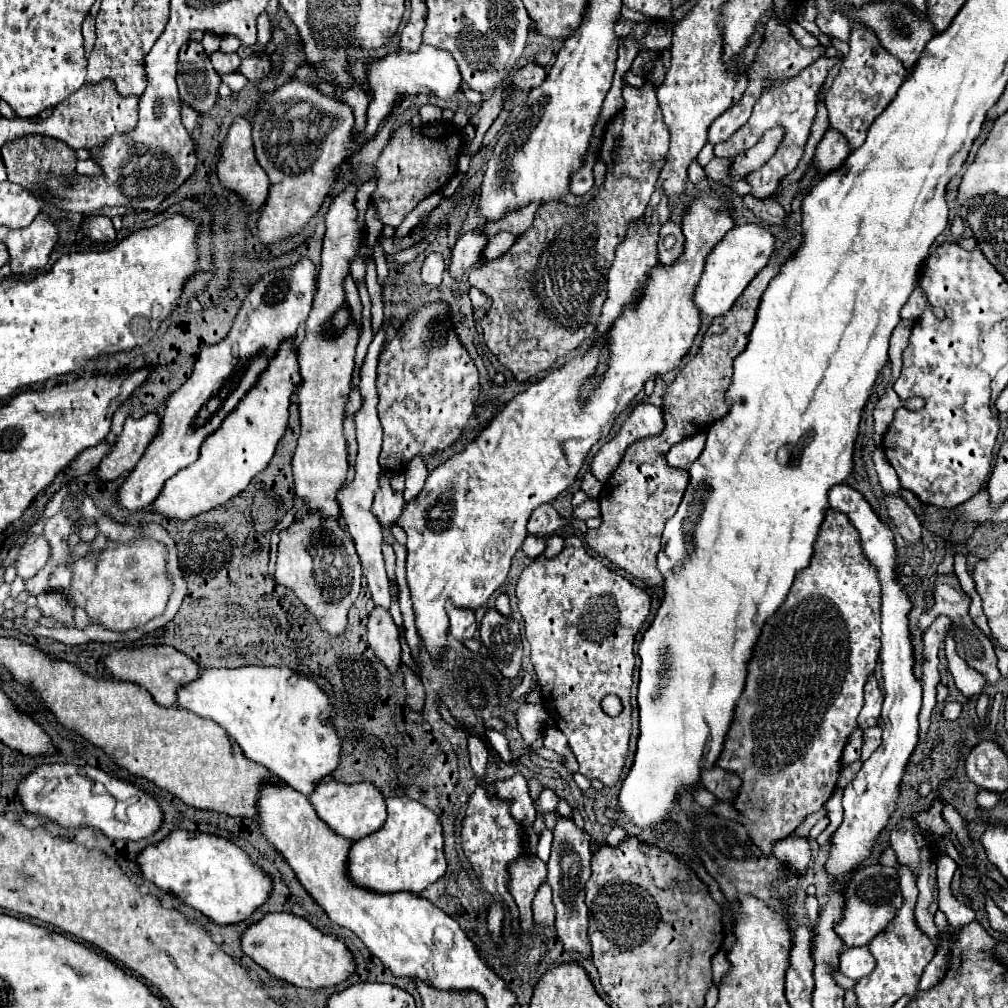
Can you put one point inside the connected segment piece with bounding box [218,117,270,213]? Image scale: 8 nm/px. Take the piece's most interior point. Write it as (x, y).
(242, 173)

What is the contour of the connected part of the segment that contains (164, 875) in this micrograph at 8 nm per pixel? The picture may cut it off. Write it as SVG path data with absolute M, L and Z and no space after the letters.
M172 831L158 845L144 847L136 855L136 867L142 879L176 895L182 903L198 909L218 925L244 921L268 899L272 889L270 877L244 851L226 839L198 831Z

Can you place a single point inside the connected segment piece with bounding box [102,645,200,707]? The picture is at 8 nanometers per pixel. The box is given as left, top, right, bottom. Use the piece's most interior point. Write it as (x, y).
(161, 669)

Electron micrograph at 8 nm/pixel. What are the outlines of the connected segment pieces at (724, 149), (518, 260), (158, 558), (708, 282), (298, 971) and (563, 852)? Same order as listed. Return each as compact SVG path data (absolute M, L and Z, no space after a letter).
M822 55L812 65L802 69L796 77L790 77L786 81L774 81L774 85L770 81L770 85L766 85L766 89L758 97L758 103L754 105L754 111L752 111L752 117L748 119L748 123L742 129L738 129L730 139L726 139L714 147L714 153L718 157L726 157L728 161L734 161L742 151L754 147L766 129L772 129L772 127L784 129L784 137L782 137L776 153L760 169L756 169L744 177L744 181L752 187L750 195L754 195L758 199L770 197L776 191L780 179L798 167L798 163L804 155L804 147L806 147L806 141L810 135L814 115L816 115L816 95L824 83L828 71L832 69L832 65L836 65L836 61L838 61L836 57Z
M646 81L646 85L640 89L624 87L622 97L624 109L608 123L600 149L600 159L606 161L608 171L598 197L582 207L570 207L566 203L540 205L532 227L516 239L508 253L504 253L500 259L484 263L482 267L474 267L468 275L472 287L478 287L492 297L492 307L482 317L484 343L520 383L534 379L536 375L552 369L558 361L574 355L578 347L594 333L598 309L606 299L606 273L614 261L614 251L624 241L628 223L644 215L664 164L668 133L654 97L652 83Z
M138 539L128 545L110 543L98 553L98 571L88 571L94 561L96 555L76 561L70 587L70 599L74 599L74 605L82 607L88 617L98 617L108 629L126 631L142 627L164 611L172 585L166 575L166 547L162 543L152 539Z
M746 223L730 229L724 239L712 249L706 259L706 267L702 271L702 279L694 289L694 303L702 315L722 317L746 289L746 285L756 277L756 273L766 267L770 255L774 251L774 235L758 225Z
M266 913L260 921L246 927L240 945L244 955L254 959L270 975L304 989L332 987L348 979L354 971L352 955L342 941L320 933L308 921L292 913Z
M558 817L554 827L552 855L548 861L548 885L554 891L554 907L556 907L556 931L560 941L564 943L566 953L578 953L590 959L590 943L588 943L588 907L584 903L584 887L590 877L590 835L576 827L572 819Z

